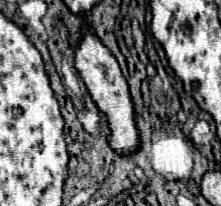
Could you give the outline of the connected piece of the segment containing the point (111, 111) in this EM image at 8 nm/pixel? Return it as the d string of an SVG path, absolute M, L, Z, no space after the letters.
M87 32L81 42L79 42L79 50L75 54L75 68L79 72L79 76L83 78L83 82L89 88L89 94L93 96L97 108L101 112L107 114L109 118L109 128L111 128L111 140L109 144L119 152L119 154L131 154L137 144L139 144L139 132L133 120L133 102L129 96L129 86L127 80L121 74L121 68L117 64L117 60L113 58L113 54L99 42L97 36L93 36L91 32Z

